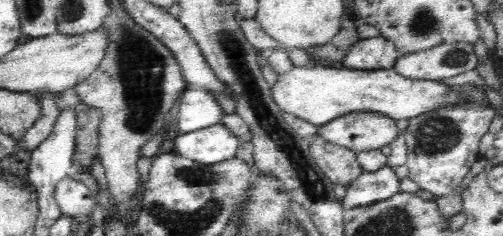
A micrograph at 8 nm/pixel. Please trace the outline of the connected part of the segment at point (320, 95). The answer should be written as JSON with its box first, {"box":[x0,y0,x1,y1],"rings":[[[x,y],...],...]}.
{"box":[271,64,459,127],"rings":[[[322,64],[294,66],[277,74],[275,84],[271,86],[271,96],[284,114],[320,127],[349,111],[381,111],[394,120],[409,120],[411,116],[421,116],[421,113],[436,111],[445,104],[459,102],[451,90],[451,86],[442,82],[413,80],[394,69],[353,70]]]}

